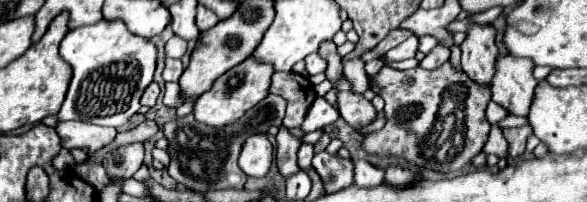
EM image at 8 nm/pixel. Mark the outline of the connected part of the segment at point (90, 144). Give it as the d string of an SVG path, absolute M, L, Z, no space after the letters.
M68 121L68 123L58 123L56 133L62 139L64 149L88 149L88 153L94 153L102 145L108 145L116 137L114 127L100 127L92 123L82 123L82 121Z

